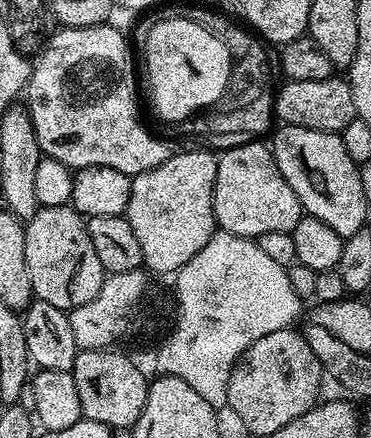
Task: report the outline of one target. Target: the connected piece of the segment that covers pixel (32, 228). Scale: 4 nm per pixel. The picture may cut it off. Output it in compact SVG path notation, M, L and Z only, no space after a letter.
M69 204L42 206L26 221L23 239L26 270L32 293L38 301L70 312L95 299L103 286L105 271L81 214Z

